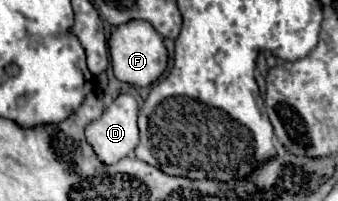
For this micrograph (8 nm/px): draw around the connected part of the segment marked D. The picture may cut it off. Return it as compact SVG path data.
M118 95L112 105L108 105L102 113L102 117L86 127L88 143L94 147L98 159L106 165L118 163L122 157L132 155L138 147L138 103L132 95Z

